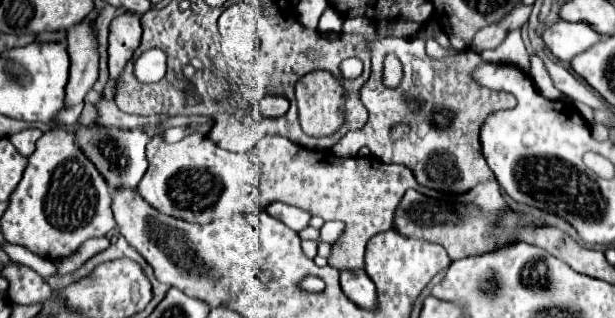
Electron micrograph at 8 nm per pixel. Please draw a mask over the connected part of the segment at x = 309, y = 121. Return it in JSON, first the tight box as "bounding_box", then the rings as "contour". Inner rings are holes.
{"bounding_box":[297,71,343,137],"contour":[[[313,71],[299,79],[297,87],[299,123],[307,135],[323,137],[335,133],[343,119],[343,87],[327,71]]]}

